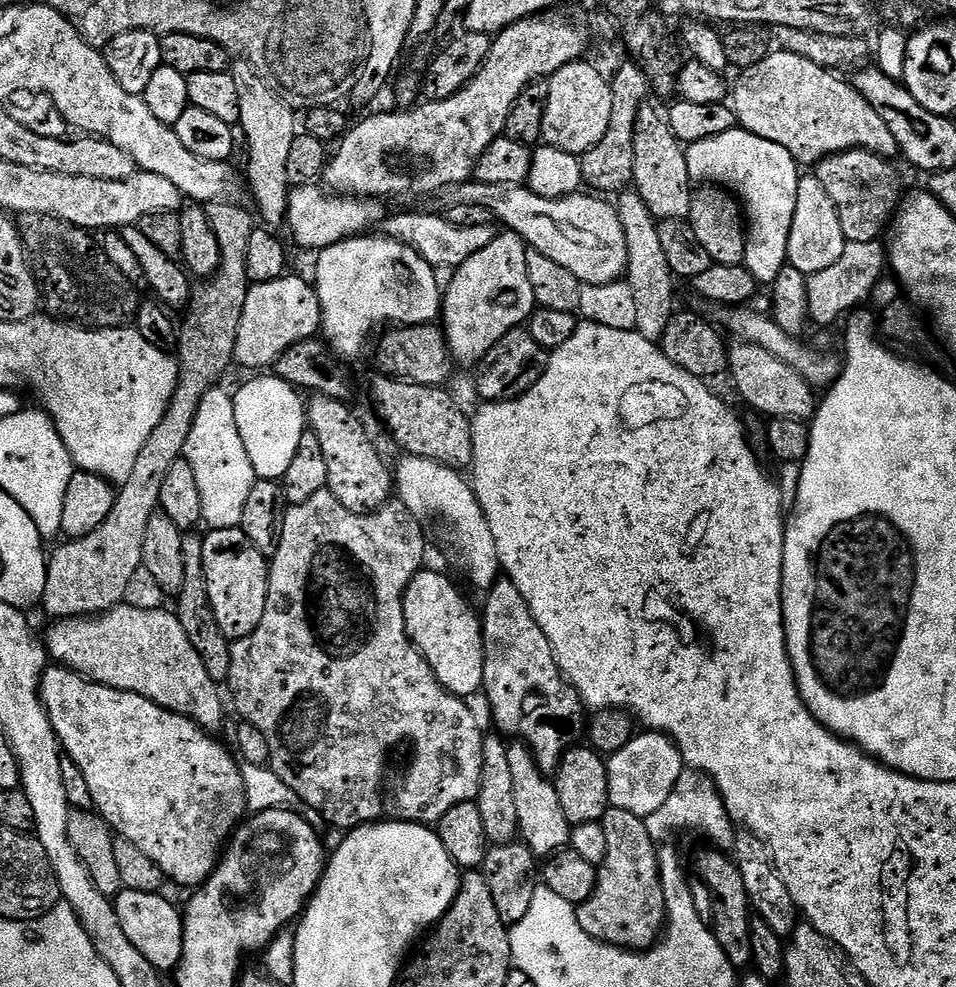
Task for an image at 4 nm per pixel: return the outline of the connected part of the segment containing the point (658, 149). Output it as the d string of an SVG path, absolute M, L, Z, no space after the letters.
M667 122L660 124L660 133L657 136L638 134L634 138L632 179L657 221L688 220L692 209L694 181L686 162L685 145L672 133Z

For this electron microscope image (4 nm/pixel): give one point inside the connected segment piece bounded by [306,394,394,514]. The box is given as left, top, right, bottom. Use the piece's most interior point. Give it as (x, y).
(357, 475)

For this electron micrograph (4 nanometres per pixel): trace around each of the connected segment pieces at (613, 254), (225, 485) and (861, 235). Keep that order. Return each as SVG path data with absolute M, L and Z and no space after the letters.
M469 182L461 184L455 189L455 203L466 206L486 206L486 210L493 212L497 221L504 223L503 227L509 232L516 232L523 238L525 244L534 252L546 254L550 262L558 262L570 274L579 278L581 285L585 284L614 284L627 273L628 270L628 246L624 227L620 221L620 213L615 207L607 204L607 199L596 194L584 196L564 196L560 200L554 198L542 198L537 192L523 184L482 184Z
M217 386L202 400L197 425L185 450L185 457L196 470L202 491L203 514L209 529L239 528L244 523L244 511L258 479L250 454L243 444L236 425L233 397Z
M851 148L849 152L839 152L833 156L827 156L815 165L814 174L826 186L826 192L834 202L838 210L838 218L842 222L842 230L847 243L870 242L880 240L883 232L889 231L894 217L902 203L902 191L900 192L900 172L892 165L893 161L886 156L880 156L877 152L868 152L865 148Z

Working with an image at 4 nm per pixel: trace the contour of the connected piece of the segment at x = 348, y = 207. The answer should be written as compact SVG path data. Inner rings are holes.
M306 184L295 187L291 191L286 222L296 231L296 240L302 247L319 250L367 233L369 230L375 229L372 228L375 224L376 227L383 225L386 219L384 204L385 201L380 198L333 194L316 184Z

